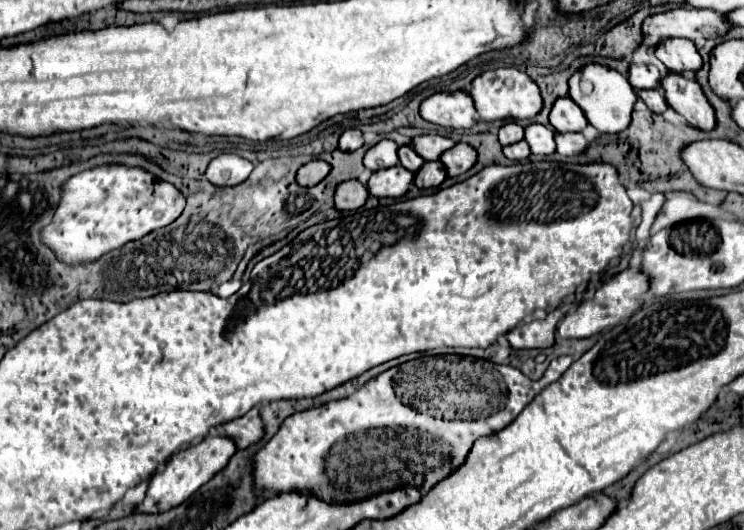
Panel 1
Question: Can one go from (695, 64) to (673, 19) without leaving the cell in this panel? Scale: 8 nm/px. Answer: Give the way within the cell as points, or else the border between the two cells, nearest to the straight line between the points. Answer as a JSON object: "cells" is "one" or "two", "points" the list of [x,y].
{"cells":"two","points":[[654,52],[656,51],[657,45],[660,44],[661,41],[674,38],[685,38],[686,40],[691,40],[692,42],[698,44]]}

